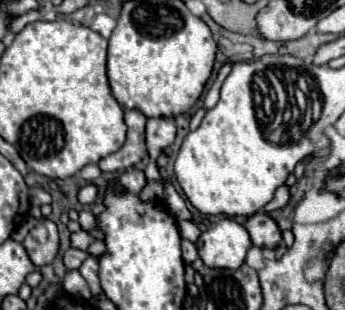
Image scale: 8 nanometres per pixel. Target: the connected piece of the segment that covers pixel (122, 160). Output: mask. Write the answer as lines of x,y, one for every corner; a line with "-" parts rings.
125,109
125,125
127,125
127,139
117,153
107,155
99,161
101,171
125,171
137,165
147,149
145,149
145,123
147,117
135,109

